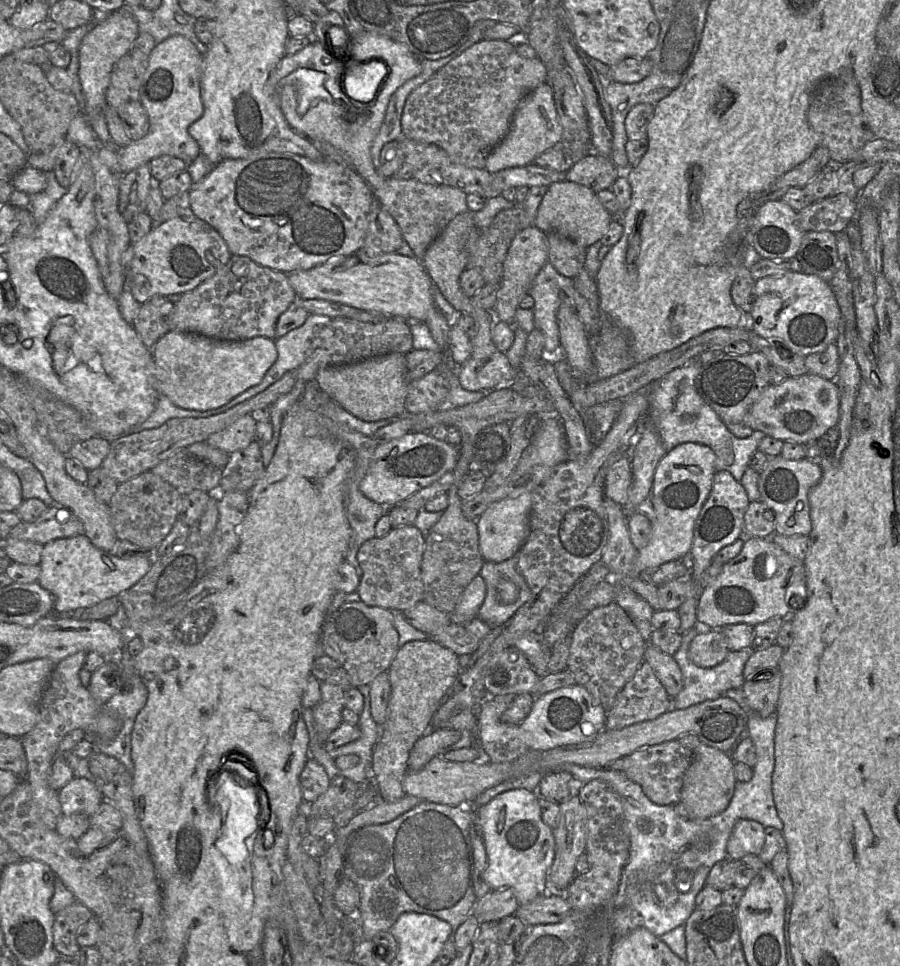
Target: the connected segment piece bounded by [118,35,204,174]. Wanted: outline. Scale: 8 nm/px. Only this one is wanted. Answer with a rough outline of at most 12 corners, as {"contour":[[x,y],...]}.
{"contour":[[171,36],[149,57],[142,139],[122,174],[163,155],[200,156],[188,128],[204,113],[203,55]]}

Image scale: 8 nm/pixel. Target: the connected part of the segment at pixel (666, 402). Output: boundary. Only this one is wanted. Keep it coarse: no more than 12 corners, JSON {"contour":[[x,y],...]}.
{"contour":[[691,359],[645,388],[667,452],[710,447],[740,482],[767,434],[738,438],[705,403]]}

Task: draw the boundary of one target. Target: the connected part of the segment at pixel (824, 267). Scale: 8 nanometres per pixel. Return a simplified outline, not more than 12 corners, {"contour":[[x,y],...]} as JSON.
{"contour":[[805,233],[796,259],[803,273],[830,283],[838,264],[835,234]]}

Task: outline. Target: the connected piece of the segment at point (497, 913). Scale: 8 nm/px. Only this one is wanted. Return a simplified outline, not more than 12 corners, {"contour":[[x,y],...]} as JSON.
{"contour":[[511,889],[476,899],[480,924],[514,916],[519,906]]}

